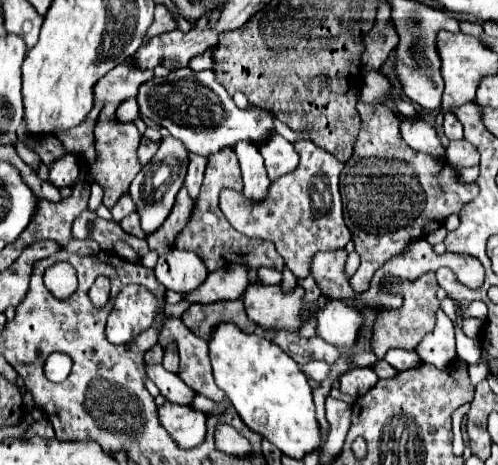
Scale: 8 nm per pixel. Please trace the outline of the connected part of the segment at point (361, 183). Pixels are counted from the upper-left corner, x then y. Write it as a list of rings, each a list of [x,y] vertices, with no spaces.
[[[360,101],[358,113],[362,125],[354,141],[354,151],[350,159],[344,163],[344,171],[340,173],[340,195],[344,203],[344,221],[352,231],[352,241],[356,253],[360,255],[360,267],[350,279],[350,283],[356,293],[364,293],[368,291],[372,275],[378,271],[378,267],[382,267],[388,259],[392,259],[392,255],[404,253],[408,243],[412,243],[412,239],[422,239],[428,233],[440,229],[448,215],[458,213],[462,205],[466,205],[478,195],[480,187],[478,183],[462,183],[458,171],[448,167],[446,161],[442,165],[440,159],[410,149],[400,137],[400,127],[398,127],[400,119],[390,107],[368,105]]]

